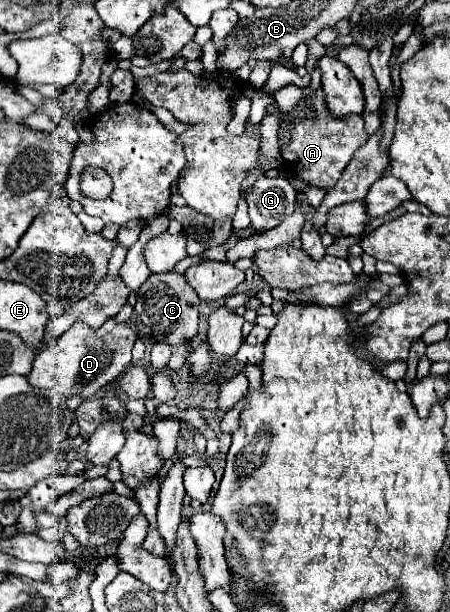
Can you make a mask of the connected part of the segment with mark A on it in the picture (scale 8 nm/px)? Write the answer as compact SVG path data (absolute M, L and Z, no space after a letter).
M322 87L304 95L294 105L294 109L286 115L286 121L288 121L288 133L290 133L288 145L282 149L282 159L284 159L286 169L300 175L306 183L326 189L326 191L330 191L336 185L344 167L350 163L354 151L360 145L364 145L368 139L364 131L362 115L332 117L328 113Z

